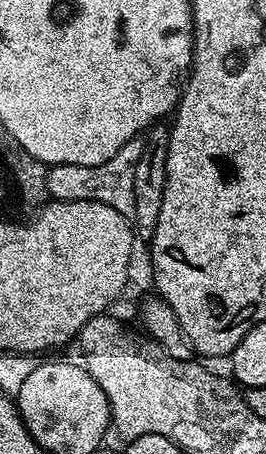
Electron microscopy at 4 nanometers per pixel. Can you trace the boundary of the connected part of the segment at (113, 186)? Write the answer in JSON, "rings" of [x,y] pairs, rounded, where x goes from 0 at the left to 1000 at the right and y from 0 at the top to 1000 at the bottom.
{"rings":[[[519,300],[492,306],[417,352],[368,366],[301,366],[297,361],[188,363],[177,379],[184,436],[222,445],[342,441],[432,458],[462,478],[489,485],[508,476],[508,361],[545,333],[545,304]]]}

